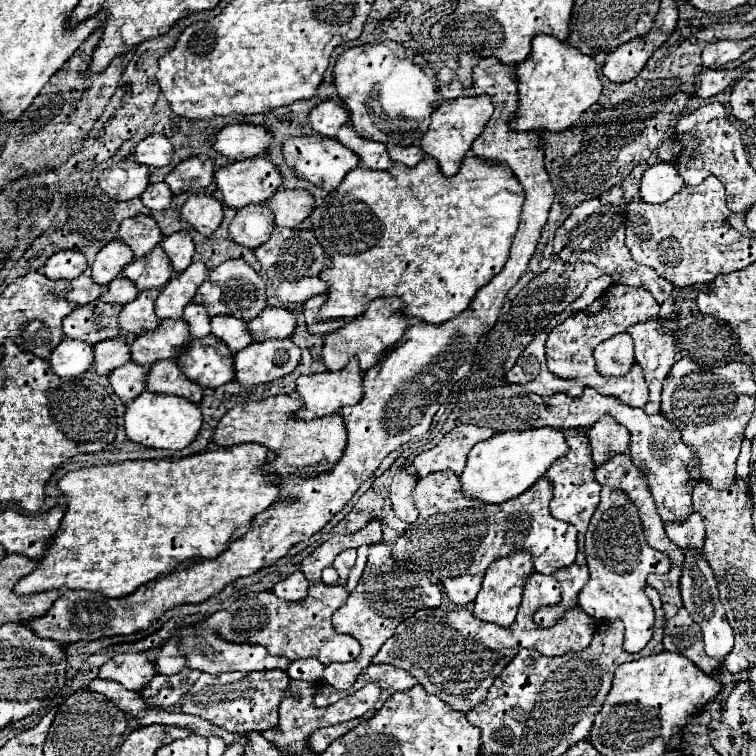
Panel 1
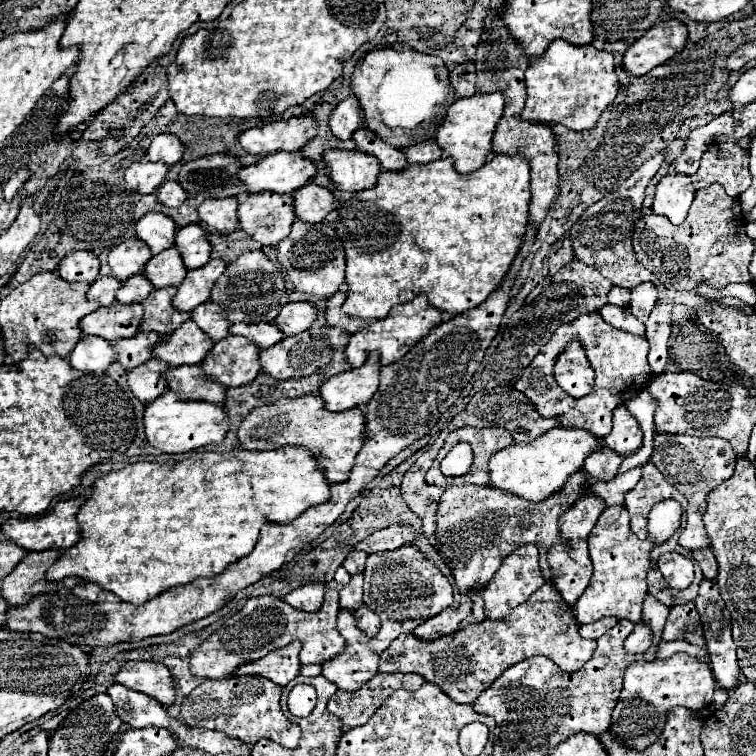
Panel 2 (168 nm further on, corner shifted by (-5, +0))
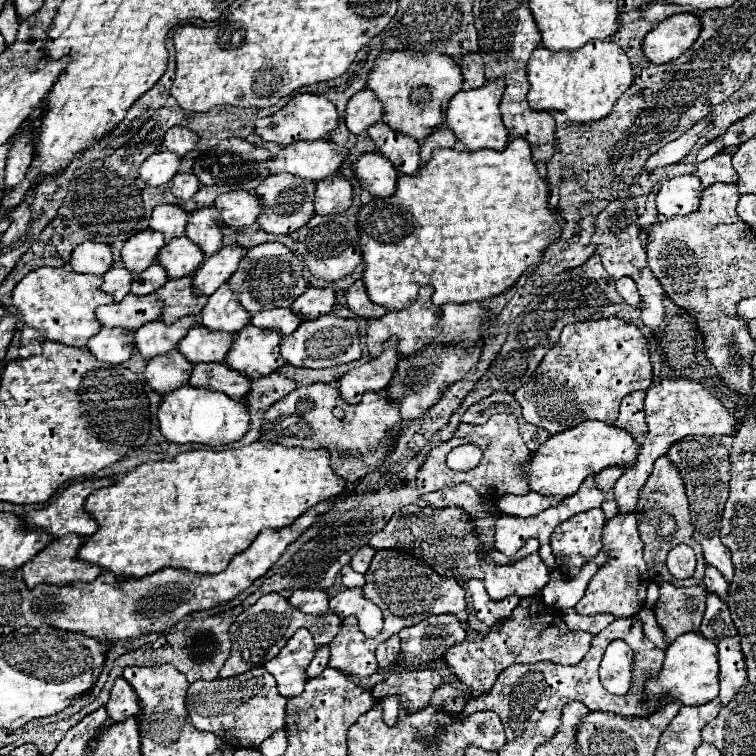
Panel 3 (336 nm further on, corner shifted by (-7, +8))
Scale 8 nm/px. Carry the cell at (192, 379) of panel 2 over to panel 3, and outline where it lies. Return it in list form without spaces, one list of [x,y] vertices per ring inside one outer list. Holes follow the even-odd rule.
[[[200,363],[200,365],[194,365],[190,385],[200,387],[200,389],[222,391],[232,399],[244,399],[248,395],[248,389],[252,389],[248,377],[244,377],[236,369],[230,369],[224,363]]]

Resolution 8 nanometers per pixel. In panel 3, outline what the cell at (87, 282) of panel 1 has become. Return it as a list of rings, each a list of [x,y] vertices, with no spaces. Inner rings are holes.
[[[110,269],[104,277],[102,289],[114,295],[114,301],[122,301],[130,293],[130,285],[134,275],[128,269]]]

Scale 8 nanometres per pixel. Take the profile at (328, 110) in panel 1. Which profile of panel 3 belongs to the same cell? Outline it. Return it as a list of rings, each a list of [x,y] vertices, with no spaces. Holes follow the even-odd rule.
[[[364,89],[356,93],[348,105],[346,105],[346,127],[350,133],[360,135],[370,125],[376,125],[382,121],[382,103],[376,99],[376,95],[370,89]]]

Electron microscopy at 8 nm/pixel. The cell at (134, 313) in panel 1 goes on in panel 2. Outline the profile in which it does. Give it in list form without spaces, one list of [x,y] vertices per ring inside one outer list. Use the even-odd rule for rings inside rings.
[[[176,287],[166,289],[154,289],[144,301],[144,317],[142,317],[142,331],[156,331],[160,335],[172,333],[176,327],[180,327],[184,321],[190,319],[190,313],[176,311],[170,301],[176,293]]]

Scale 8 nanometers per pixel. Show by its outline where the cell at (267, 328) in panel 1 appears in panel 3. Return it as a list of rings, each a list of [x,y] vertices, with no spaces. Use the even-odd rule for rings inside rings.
[[[308,287],[304,295],[300,295],[292,309],[302,317],[302,319],[316,319],[320,315],[326,315],[334,309],[334,301],[336,301],[336,295],[334,295],[334,289],[332,287],[322,287],[322,289],[316,289],[316,287]]]

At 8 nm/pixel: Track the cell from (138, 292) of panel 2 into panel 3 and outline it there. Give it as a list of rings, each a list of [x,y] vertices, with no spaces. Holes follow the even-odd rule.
[[[152,263],[146,271],[134,275],[132,293],[134,293],[134,295],[150,295],[150,293],[154,293],[156,289],[160,289],[168,279],[170,279],[170,277],[168,277],[166,269],[164,269],[162,265],[158,265],[158,263]]]

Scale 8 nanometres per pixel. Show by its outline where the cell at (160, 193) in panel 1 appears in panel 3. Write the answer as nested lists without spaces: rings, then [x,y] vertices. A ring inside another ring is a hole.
[[[178,173],[170,183],[170,191],[184,201],[192,199],[198,189],[200,189],[200,181],[194,173]]]

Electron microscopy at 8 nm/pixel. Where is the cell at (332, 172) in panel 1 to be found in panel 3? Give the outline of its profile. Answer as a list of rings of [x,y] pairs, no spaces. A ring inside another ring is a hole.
[[[366,153],[356,165],[356,177],[360,185],[376,197],[390,197],[396,191],[398,171],[382,153]]]

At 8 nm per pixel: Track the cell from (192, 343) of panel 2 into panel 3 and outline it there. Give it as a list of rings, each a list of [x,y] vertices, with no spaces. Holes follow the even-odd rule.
[[[192,327],[180,341],[178,351],[192,363],[222,363],[232,347],[234,333],[210,331],[206,327]]]

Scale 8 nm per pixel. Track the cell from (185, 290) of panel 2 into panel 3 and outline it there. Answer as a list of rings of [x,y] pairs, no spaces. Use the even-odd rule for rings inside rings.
[[[226,245],[212,257],[204,259],[200,269],[194,273],[194,291],[200,295],[212,295],[220,285],[232,277],[232,273],[238,269],[238,263],[244,259],[246,249],[240,245]]]

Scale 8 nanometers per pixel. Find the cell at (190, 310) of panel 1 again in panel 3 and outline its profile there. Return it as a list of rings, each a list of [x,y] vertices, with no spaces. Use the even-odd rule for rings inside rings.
[[[222,285],[216,293],[212,293],[208,297],[208,305],[202,309],[202,323],[208,329],[238,333],[250,323],[250,319],[252,313],[240,305],[236,293],[228,285]]]

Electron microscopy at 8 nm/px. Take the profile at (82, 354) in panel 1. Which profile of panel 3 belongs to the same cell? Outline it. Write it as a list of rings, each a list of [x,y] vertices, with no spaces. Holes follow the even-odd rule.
[[[102,327],[100,333],[88,341],[86,347],[92,351],[92,355],[98,361],[108,361],[112,365],[126,363],[136,351],[134,333],[120,327],[114,327],[114,329]]]

